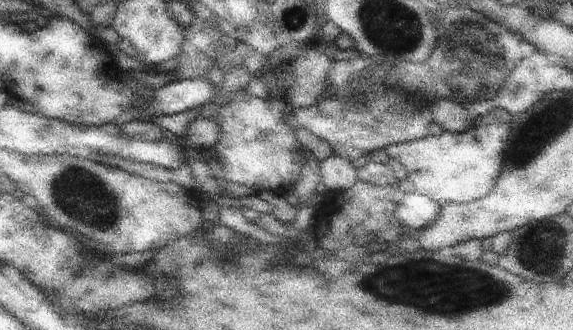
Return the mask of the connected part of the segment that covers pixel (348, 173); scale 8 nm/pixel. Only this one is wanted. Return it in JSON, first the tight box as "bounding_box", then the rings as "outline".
{"bounding_box":[320,154,358,192],"outline":[[[332,154],[325,160],[322,160],[320,165],[322,188],[330,191],[345,192],[355,183],[358,183],[358,170],[350,160],[342,156]]]}

